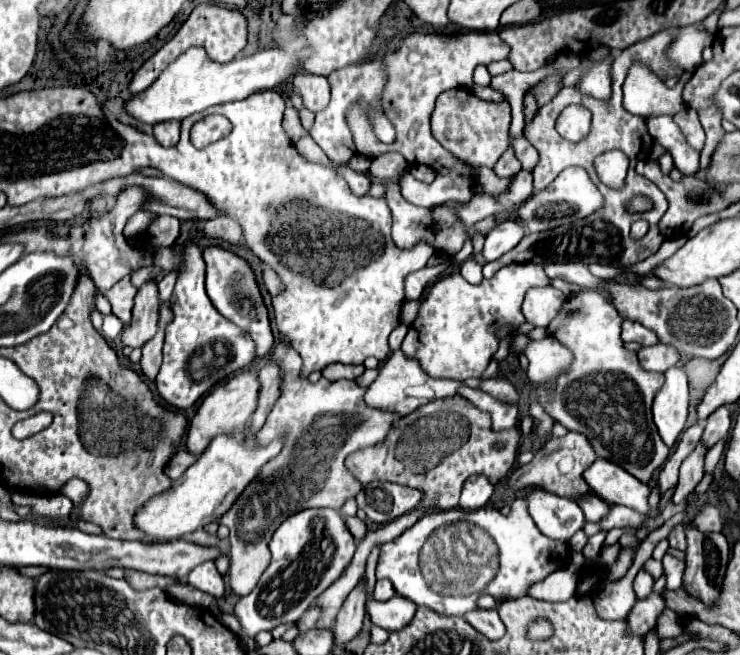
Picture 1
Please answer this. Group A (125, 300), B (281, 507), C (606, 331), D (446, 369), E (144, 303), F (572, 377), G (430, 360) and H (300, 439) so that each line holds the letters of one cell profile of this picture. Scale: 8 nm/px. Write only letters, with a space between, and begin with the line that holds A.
A
B H
C F
D G
E

